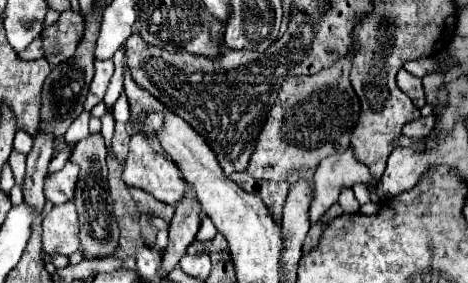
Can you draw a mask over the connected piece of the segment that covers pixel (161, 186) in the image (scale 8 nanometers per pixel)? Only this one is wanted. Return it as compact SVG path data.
M135 133L131 137L129 155L127 155L125 163L123 163L123 183L131 185L131 187L137 187L137 189L143 189L149 195L153 195L155 199L159 199L163 203L169 203L169 205L179 203L183 199L183 195L185 195L185 189L187 189L187 183L181 177L179 165L173 159L157 153L149 145L149 137L143 135L143 133Z

